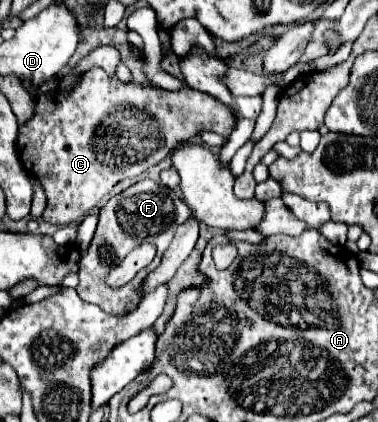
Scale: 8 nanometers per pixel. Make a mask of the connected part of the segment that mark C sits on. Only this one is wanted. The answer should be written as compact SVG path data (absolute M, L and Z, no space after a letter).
M92 68L80 76L78 84L70 92L54 92L36 98L32 120L20 126L18 152L28 174L36 176L46 190L48 204L42 218L54 226L62 226L90 214L120 180L140 176L150 166L170 156L176 144L194 138L202 128L228 138L238 120L240 116L232 108L220 104L220 100L212 100L212 96L204 92L196 92L192 88L166 92L148 84L124 84L118 78L110 78L102 68Z

